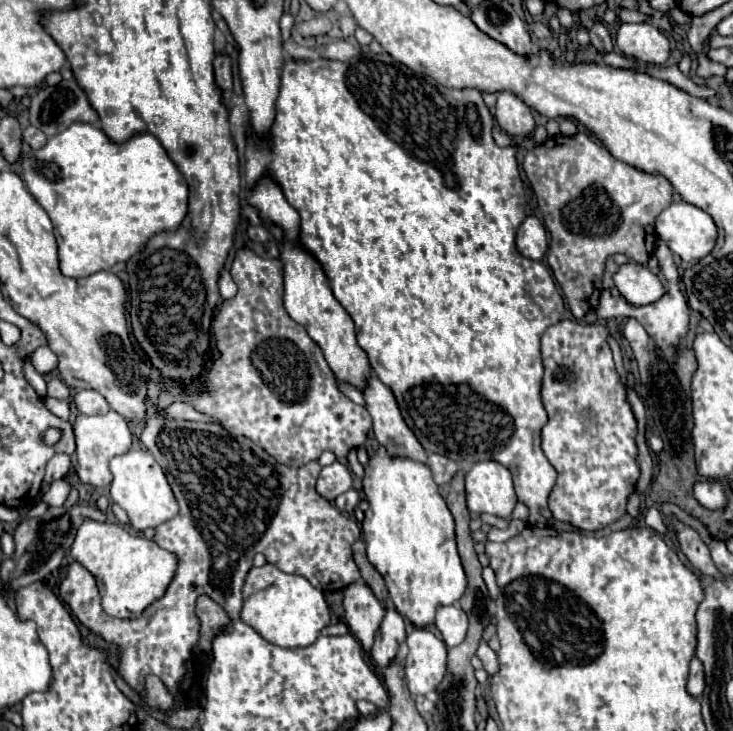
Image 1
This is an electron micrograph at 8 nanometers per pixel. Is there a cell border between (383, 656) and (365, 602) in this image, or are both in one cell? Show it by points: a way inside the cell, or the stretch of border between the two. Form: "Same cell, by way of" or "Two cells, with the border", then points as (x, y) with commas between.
Two cells, with the border (370, 655), (375, 643), (377, 632), (379, 631), (381, 624), (383, 623), (383, 618), (385, 617), (387, 607)

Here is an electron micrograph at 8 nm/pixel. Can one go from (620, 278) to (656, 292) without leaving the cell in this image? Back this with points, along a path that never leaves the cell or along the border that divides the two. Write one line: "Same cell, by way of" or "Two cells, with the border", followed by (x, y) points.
Same cell, by way of (647, 292)

